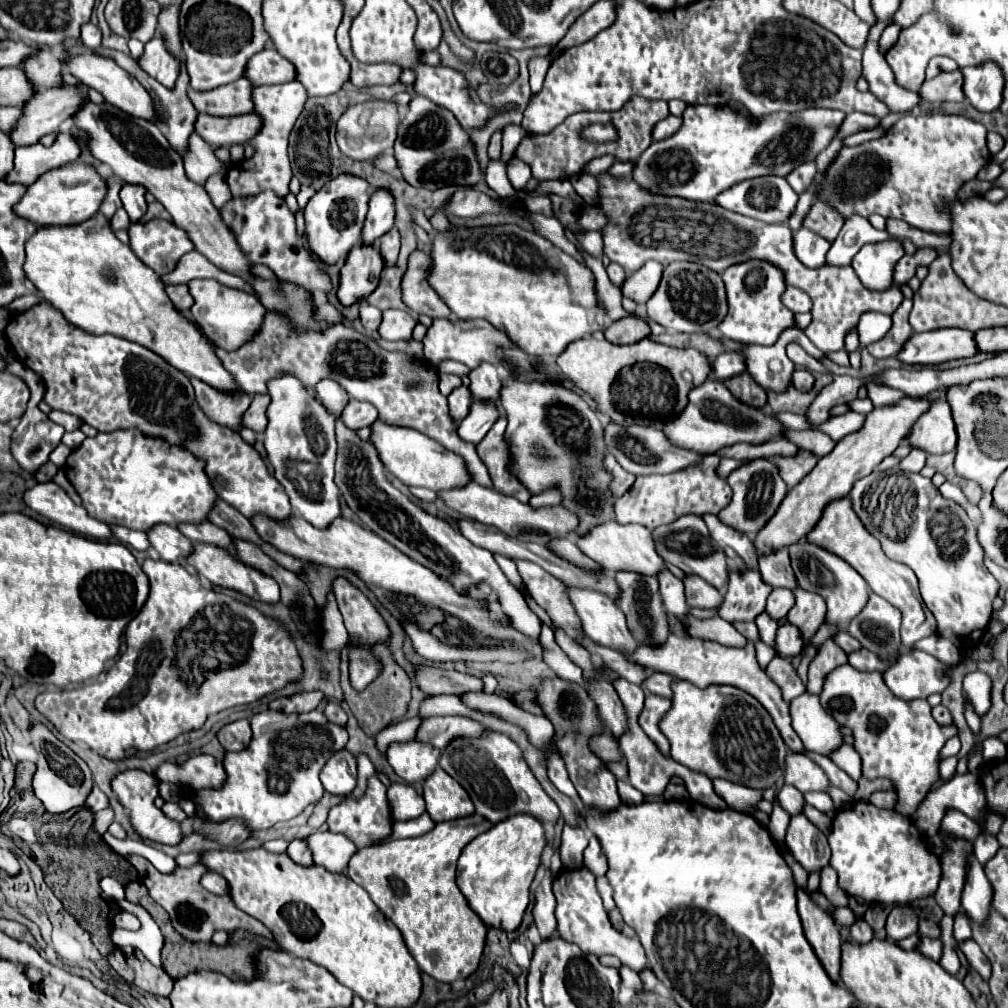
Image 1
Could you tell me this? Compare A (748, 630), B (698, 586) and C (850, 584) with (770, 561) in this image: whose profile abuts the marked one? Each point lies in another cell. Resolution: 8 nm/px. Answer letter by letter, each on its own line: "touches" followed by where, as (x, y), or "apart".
A: apart
B: apart
C: touches (792, 567)

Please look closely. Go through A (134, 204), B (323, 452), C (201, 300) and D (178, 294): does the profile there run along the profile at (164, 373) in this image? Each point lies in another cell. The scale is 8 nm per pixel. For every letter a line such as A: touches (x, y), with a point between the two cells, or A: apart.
A: apart
B: touches (284, 491)
C: apart
D: apart

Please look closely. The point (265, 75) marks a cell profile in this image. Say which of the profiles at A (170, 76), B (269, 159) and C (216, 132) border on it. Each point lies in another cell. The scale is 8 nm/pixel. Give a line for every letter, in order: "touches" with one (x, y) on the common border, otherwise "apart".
A: apart
B: touches (274, 83)
C: apart

